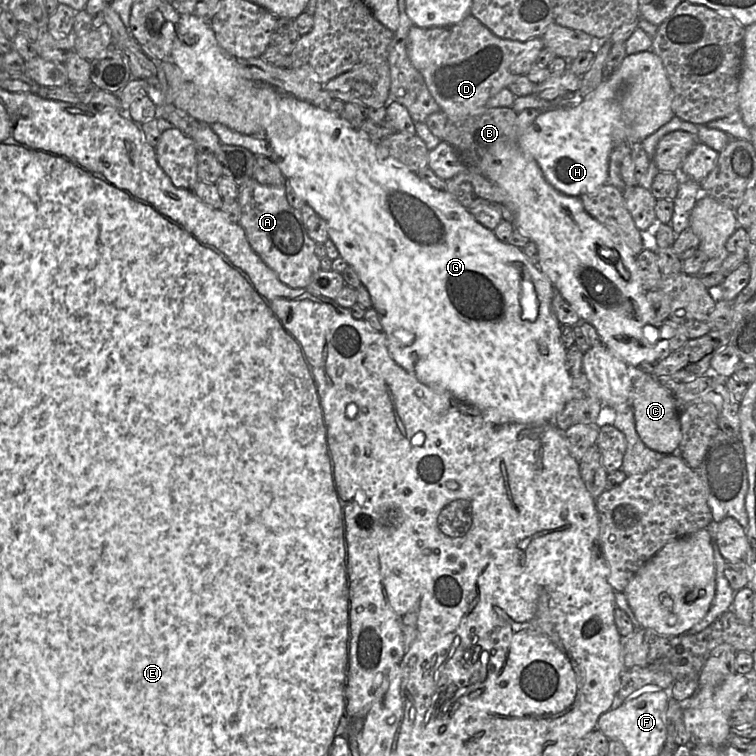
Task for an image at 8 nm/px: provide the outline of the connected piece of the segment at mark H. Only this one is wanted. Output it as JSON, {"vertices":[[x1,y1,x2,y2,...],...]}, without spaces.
{"vertices":[[652,51,627,55,613,74,606,78,584,101,573,108,549,108,517,138,519,149,532,157,546,181,557,191,579,197,597,192,607,183,611,151,621,142,640,143,668,123,674,116,673,90,661,59]]}

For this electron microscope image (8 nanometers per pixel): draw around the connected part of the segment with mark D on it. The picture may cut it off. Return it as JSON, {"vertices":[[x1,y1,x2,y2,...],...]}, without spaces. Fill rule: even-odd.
{"vertices":[[468,15,457,24,445,27,412,26,407,38,408,56,450,120,460,120,486,108,488,100,521,75,527,75,540,51,542,38,524,42,494,35,477,18]]}

